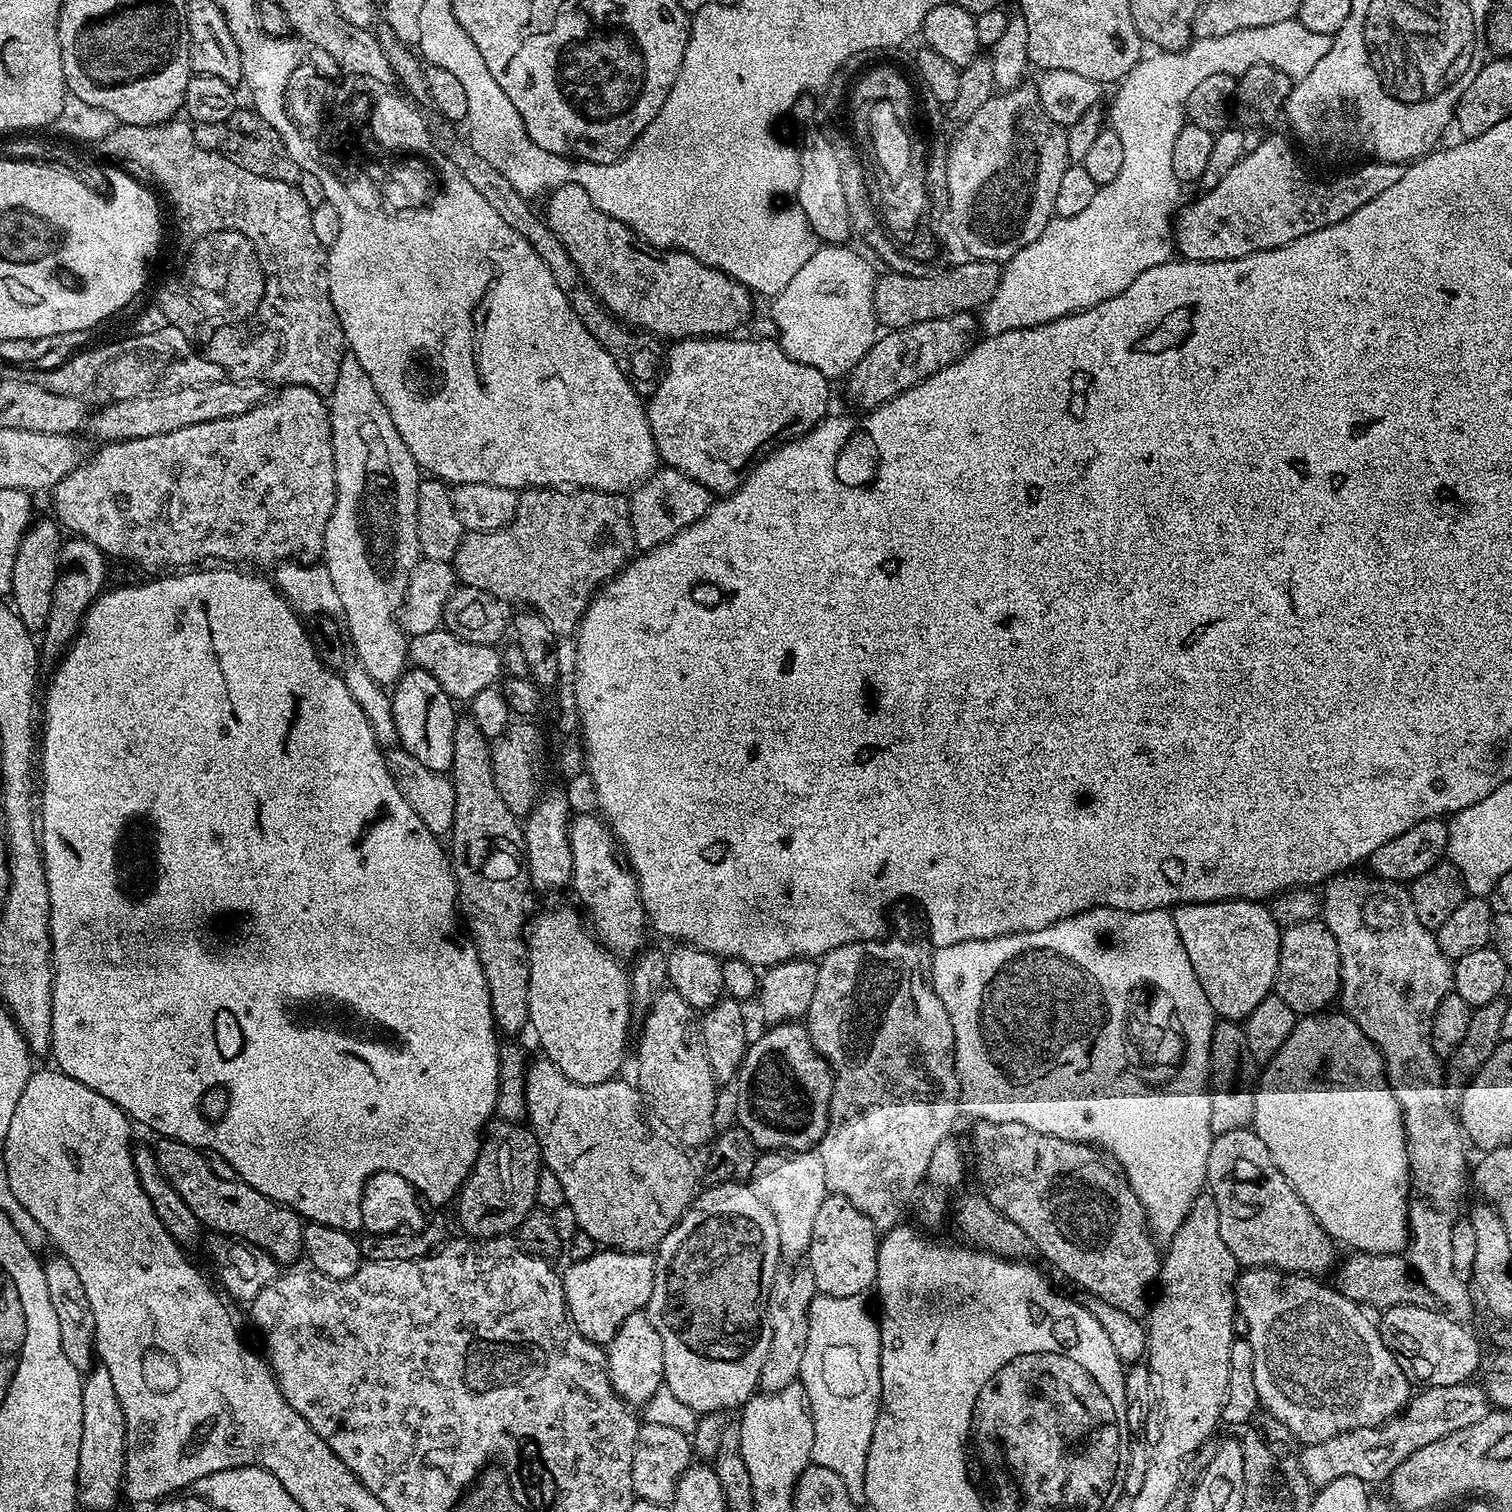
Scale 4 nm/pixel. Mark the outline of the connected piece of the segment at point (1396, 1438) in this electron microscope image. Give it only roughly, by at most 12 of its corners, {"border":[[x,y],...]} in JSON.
{"border":[[1476,1382],[1427,1387],[1384,1425],[1305,1445],[1312,1486],[1385,1483],[1490,1411]]}

